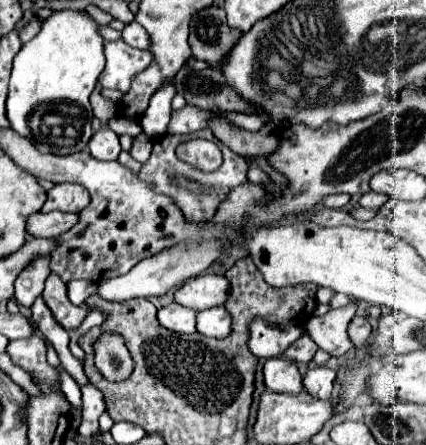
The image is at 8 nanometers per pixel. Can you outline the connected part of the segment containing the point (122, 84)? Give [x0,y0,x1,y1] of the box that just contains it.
[99,39,153,93]

